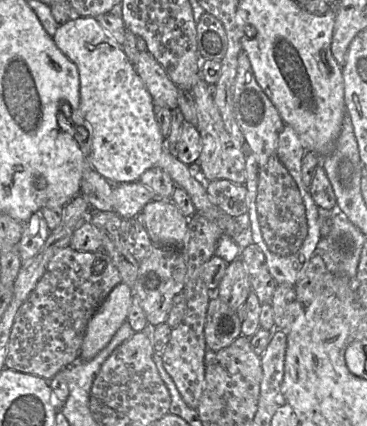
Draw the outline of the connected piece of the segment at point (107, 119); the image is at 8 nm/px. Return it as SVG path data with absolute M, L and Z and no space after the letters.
M73 17L66 23L59 25L52 39L58 49L78 69L80 85L79 110L83 118L93 129L91 153L87 158L89 166L113 185L138 182L146 170L153 167L162 168L170 175L176 187L181 187L188 193L196 208L196 212L216 223L224 234L230 236L235 241L234 238L244 228L238 223L236 217L227 214L213 203L203 183L192 175L189 166L182 163L168 150L167 139L162 135L155 119L152 97L137 74L134 65L124 53L122 46L117 44L106 33L94 17Z

